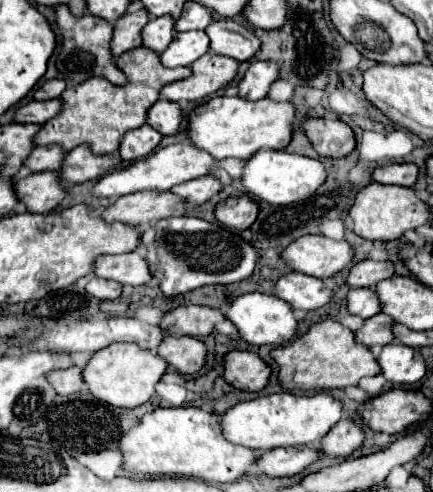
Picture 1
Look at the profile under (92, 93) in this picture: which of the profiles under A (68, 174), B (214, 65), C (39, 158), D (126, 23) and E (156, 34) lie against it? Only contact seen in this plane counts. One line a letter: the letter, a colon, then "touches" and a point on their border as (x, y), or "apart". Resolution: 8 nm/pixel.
A: touches (91, 149)
B: touches (176, 81)
C: touches (53, 144)
D: touches (129, 50)
E: touches (151, 49)

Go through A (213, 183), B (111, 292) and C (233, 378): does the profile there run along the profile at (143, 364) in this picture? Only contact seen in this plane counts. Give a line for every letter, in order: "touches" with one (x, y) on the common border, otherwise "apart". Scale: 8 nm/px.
A: apart
B: apart
C: apart

